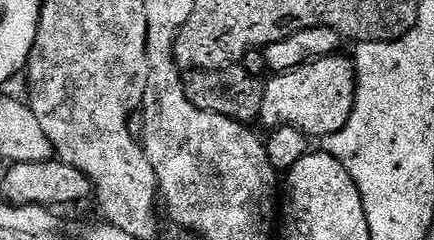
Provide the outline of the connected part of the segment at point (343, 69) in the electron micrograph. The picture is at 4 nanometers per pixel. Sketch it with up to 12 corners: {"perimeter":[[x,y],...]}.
{"perimeter":[[337,53],[264,83],[259,122],[309,137],[350,121],[356,65]]}

